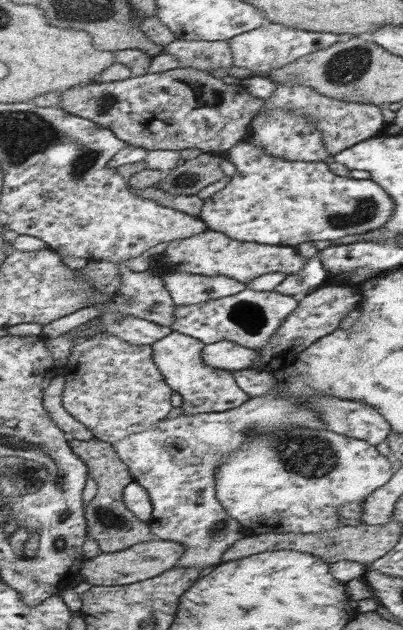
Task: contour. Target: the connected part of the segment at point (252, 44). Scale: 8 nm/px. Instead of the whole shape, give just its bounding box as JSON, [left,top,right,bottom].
[229,22,347,73]

